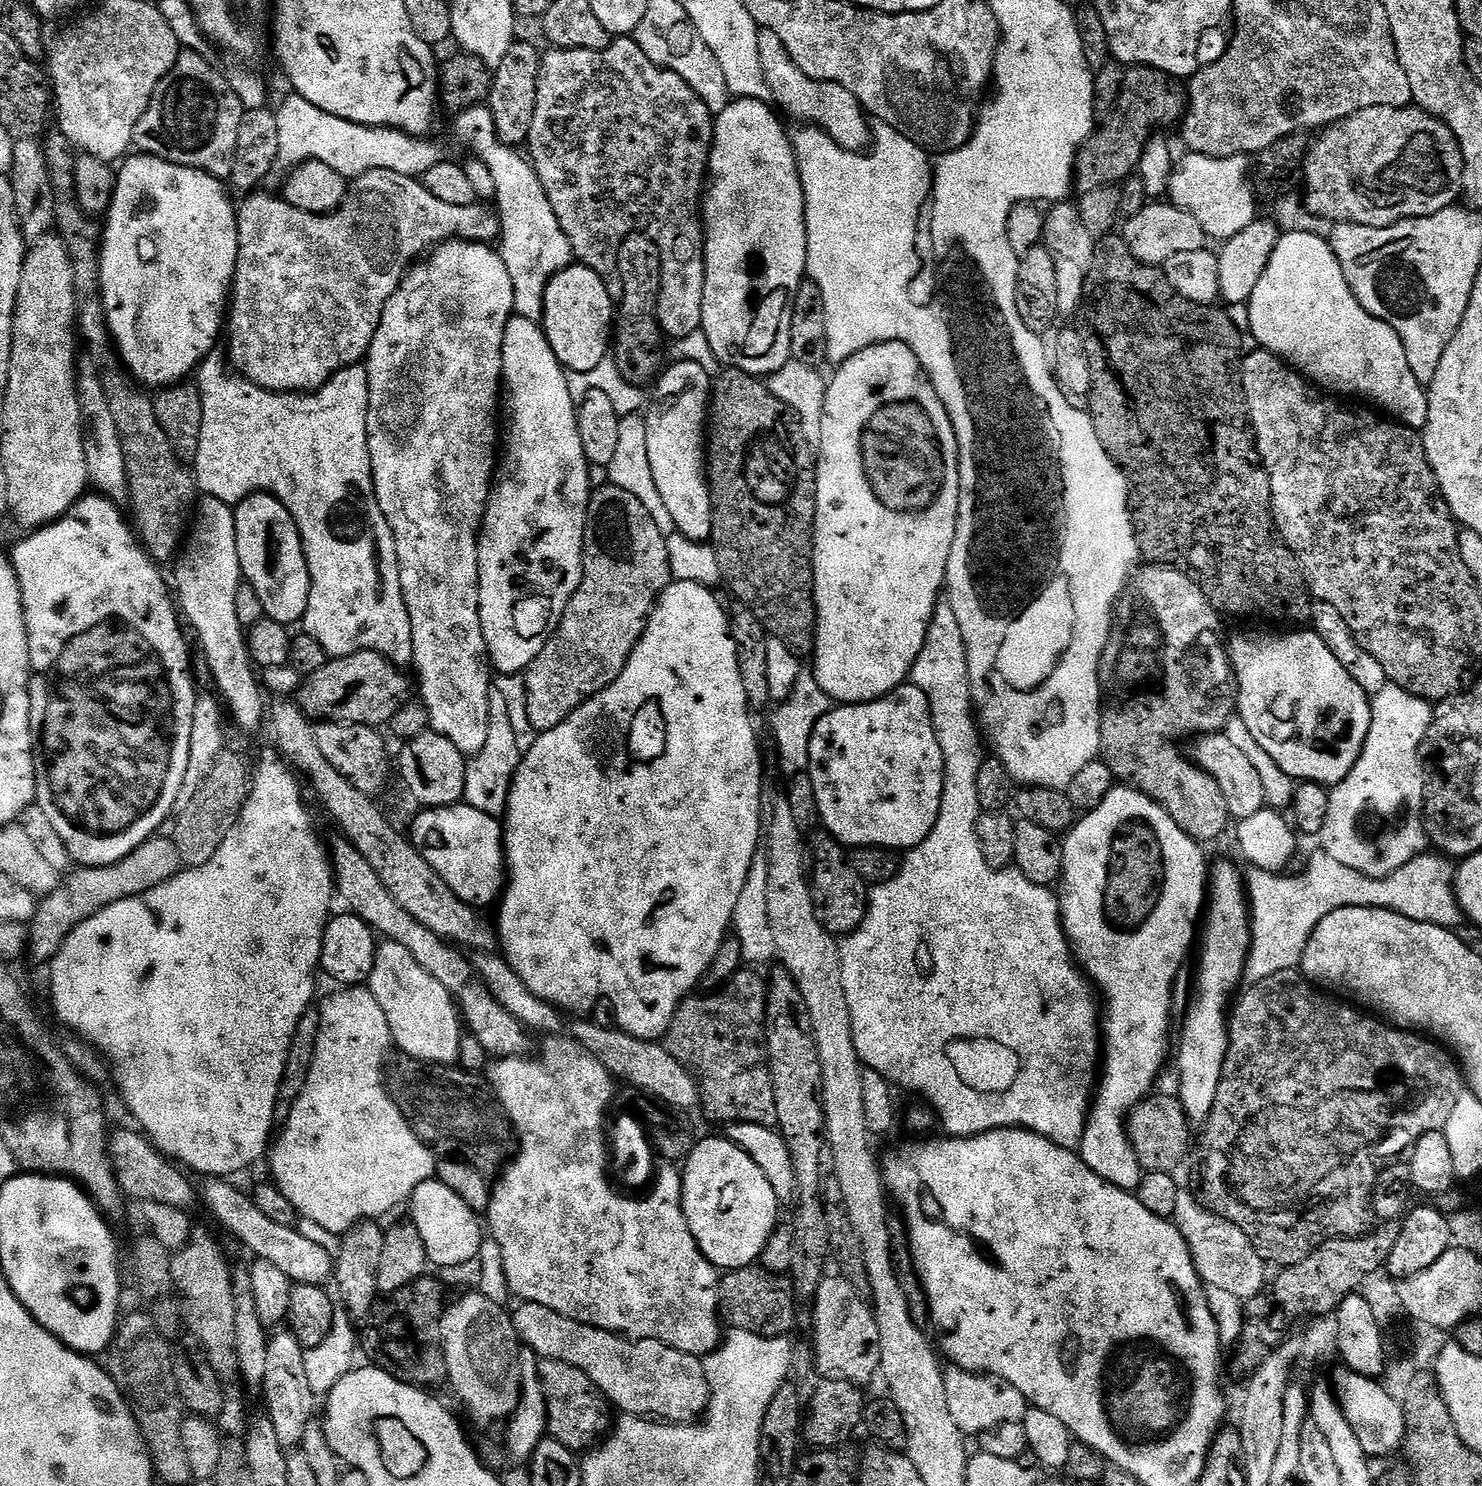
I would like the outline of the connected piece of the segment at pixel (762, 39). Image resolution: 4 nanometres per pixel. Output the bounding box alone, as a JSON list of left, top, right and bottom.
[758,28,874,152]

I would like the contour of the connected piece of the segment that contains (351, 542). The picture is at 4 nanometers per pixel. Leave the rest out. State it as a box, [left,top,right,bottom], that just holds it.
[194,363,412,666]

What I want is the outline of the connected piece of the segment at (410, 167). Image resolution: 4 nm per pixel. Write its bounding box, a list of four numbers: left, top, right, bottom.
[278,94,446,177]

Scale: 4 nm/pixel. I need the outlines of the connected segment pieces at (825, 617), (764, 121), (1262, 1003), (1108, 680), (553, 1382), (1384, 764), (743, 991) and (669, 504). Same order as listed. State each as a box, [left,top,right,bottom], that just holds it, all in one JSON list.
[[814,340,962,705],[702,98,808,378],[1202,970,1466,1266],[1100,563,1238,842],[541,1360,614,1454],[1322,682,1434,878],[666,970,777,1126],[646,361,714,542]]

